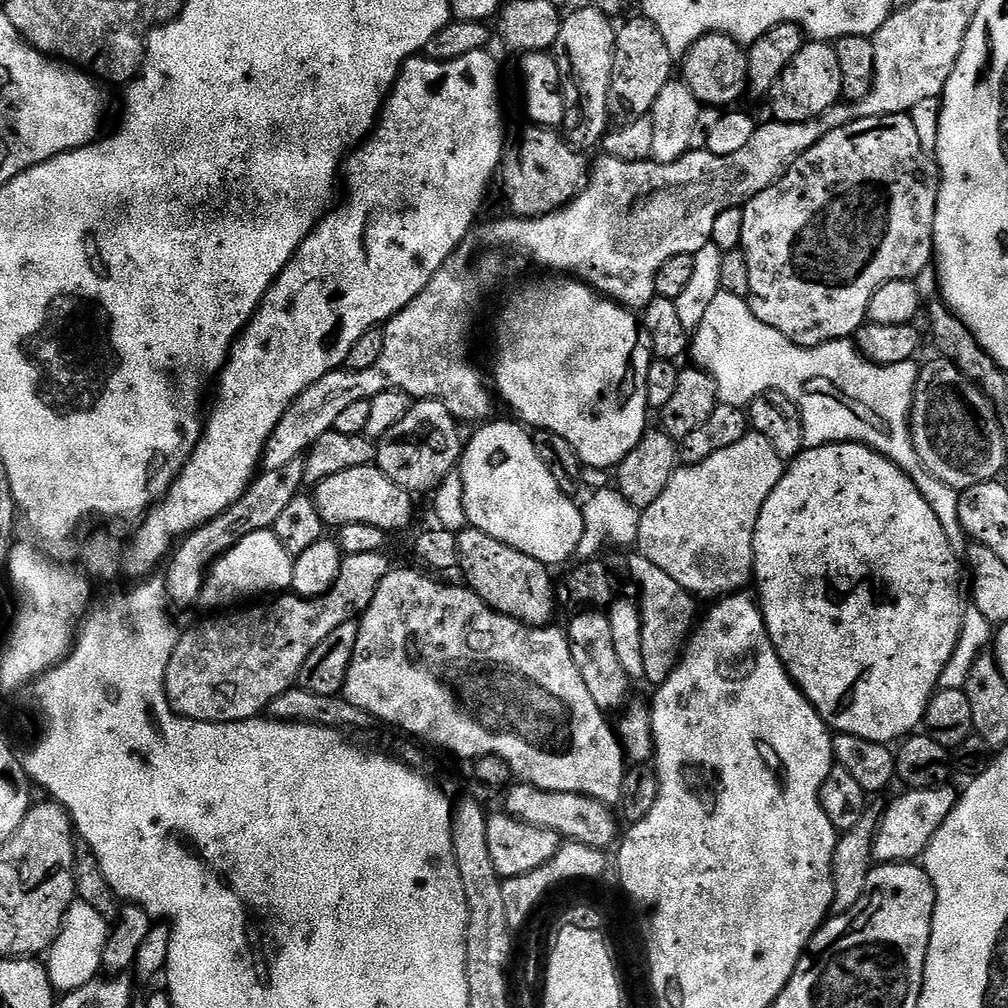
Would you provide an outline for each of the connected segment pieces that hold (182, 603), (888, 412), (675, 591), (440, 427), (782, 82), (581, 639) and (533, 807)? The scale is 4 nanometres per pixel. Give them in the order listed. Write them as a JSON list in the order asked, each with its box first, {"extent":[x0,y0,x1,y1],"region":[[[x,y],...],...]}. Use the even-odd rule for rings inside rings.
[{"extent":[162,456,304,608],"region":[[[304,456],[294,458],[294,462],[289,462],[282,466],[282,470],[261,471],[253,479],[248,488],[229,508],[222,510],[216,518],[210,518],[202,526],[198,526],[193,532],[189,532],[175,545],[170,559],[167,561],[168,569],[162,573],[162,579],[168,599],[173,605],[180,608],[188,608],[200,599],[200,590],[204,585],[204,579],[208,577],[208,570],[219,556],[229,551],[246,534],[255,532],[267,532],[275,529],[282,510],[294,497],[301,495],[304,483]]]},{"extent":[690,290,966,554],"region":[[[721,290],[706,309],[701,324],[694,331],[690,340],[690,356],[693,356],[695,367],[703,368],[711,374],[718,386],[720,403],[747,409],[754,398],[764,392],[781,392],[786,394],[798,406],[802,426],[804,427],[804,443],[807,447],[817,448],[827,444],[864,444],[873,448],[878,454],[890,458],[894,466],[898,466],[918,486],[922,498],[930,502],[930,510],[938,517],[942,530],[946,530],[946,542],[950,542],[950,550],[957,554],[966,548],[964,527],[958,518],[958,502],[960,492],[946,486],[942,478],[934,478],[926,466],[922,466],[922,458],[918,458],[918,450],[914,450],[912,441],[912,399],[916,393],[916,383],[920,377],[920,368],[916,360],[898,362],[898,366],[882,366],[871,364],[856,349],[851,339],[832,340],[829,344],[819,344],[813,348],[803,348],[790,342],[778,330],[766,326],[752,312],[747,299]]]},{"extent":[628,554,698,686],"region":[[[633,554],[628,560],[628,568],[632,571],[632,580],[640,587],[640,596],[638,595],[638,603],[641,612],[644,614],[642,620],[642,662],[644,663],[645,681],[649,680],[652,686],[659,686],[670,678],[670,674],[676,669],[676,665],[680,663],[686,652],[686,645],[698,624],[698,616],[696,620],[696,604],[697,597],[687,592],[682,586],[678,586],[678,582],[674,582],[674,578],[670,578],[670,574],[666,574],[666,570],[658,570],[658,566],[654,566],[654,562],[650,562],[645,556]]]},{"extent":[376,400,463,494],"region":[[[419,400],[401,422],[377,441],[376,467],[392,482],[413,494],[433,491],[446,474],[455,471],[463,455],[463,439],[458,434],[458,422],[446,406],[437,400]]]},{"extent":[766,42,842,124],"region":[[[808,42],[805,43],[798,54],[794,54],[791,61],[782,74],[774,82],[772,91],[766,97],[768,108],[772,111],[771,119],[782,124],[801,124],[807,120],[814,120],[821,116],[827,108],[833,108],[841,99],[842,72],[838,70],[838,58],[833,45],[828,42]]]},{"extent":[566,610,630,714],"region":[[[580,610],[569,624],[566,624],[570,650],[574,654],[574,662],[578,666],[578,674],[582,674],[582,682],[586,682],[586,690],[594,697],[594,702],[606,714],[619,713],[629,703],[628,684],[630,677],[622,670],[622,662],[618,659],[614,646],[612,627],[608,612],[604,610]]]},{"extent":[503,782,621,850],"region":[[[523,782],[513,783],[503,796],[504,808],[508,811],[505,813],[511,819],[521,820],[523,824],[529,824],[535,828],[548,828],[552,832],[560,833],[564,838],[579,837],[576,835],[581,828],[584,831],[583,843],[608,850],[611,849],[612,843],[612,847],[617,843],[621,835],[620,828],[616,825],[616,816],[612,813],[615,811],[601,800],[595,800],[589,796],[574,796],[570,792],[547,792],[541,788],[535,788],[533,784]]]}]

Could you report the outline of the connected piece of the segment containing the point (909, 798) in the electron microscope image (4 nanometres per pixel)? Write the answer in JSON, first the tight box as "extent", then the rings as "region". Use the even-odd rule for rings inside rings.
{"extent":[873,786,958,862],"region":[[[920,786],[908,790],[892,805],[883,811],[880,817],[880,829],[876,831],[873,857],[880,862],[912,862],[923,857],[925,848],[942,826],[942,822],[954,810],[958,792],[948,786]]]}

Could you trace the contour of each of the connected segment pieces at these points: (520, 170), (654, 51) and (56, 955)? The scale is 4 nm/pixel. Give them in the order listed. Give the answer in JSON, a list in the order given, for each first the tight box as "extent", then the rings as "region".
[{"extent":[498,126,586,217],"region":[[[527,126],[505,147],[498,169],[498,184],[517,217],[545,216],[567,208],[576,196],[586,176],[586,164],[559,131],[539,126]]]},{"extent":[608,18,674,118],"region":[[[647,18],[628,20],[619,25],[616,33],[616,46],[612,62],[612,84],[608,88],[608,111],[613,117],[644,118],[649,115],[654,106],[654,98],[658,90],[673,79],[672,64],[674,58],[666,50],[662,42],[662,34]]]},{"extent":[46,898,109,993],"region":[[[79,898],[72,901],[64,915],[58,938],[46,956],[48,977],[57,993],[78,990],[78,986],[86,986],[86,982],[101,975],[102,954],[106,950],[109,931],[109,921],[104,920],[102,914],[98,914],[98,910],[86,906],[86,902]]]}]

